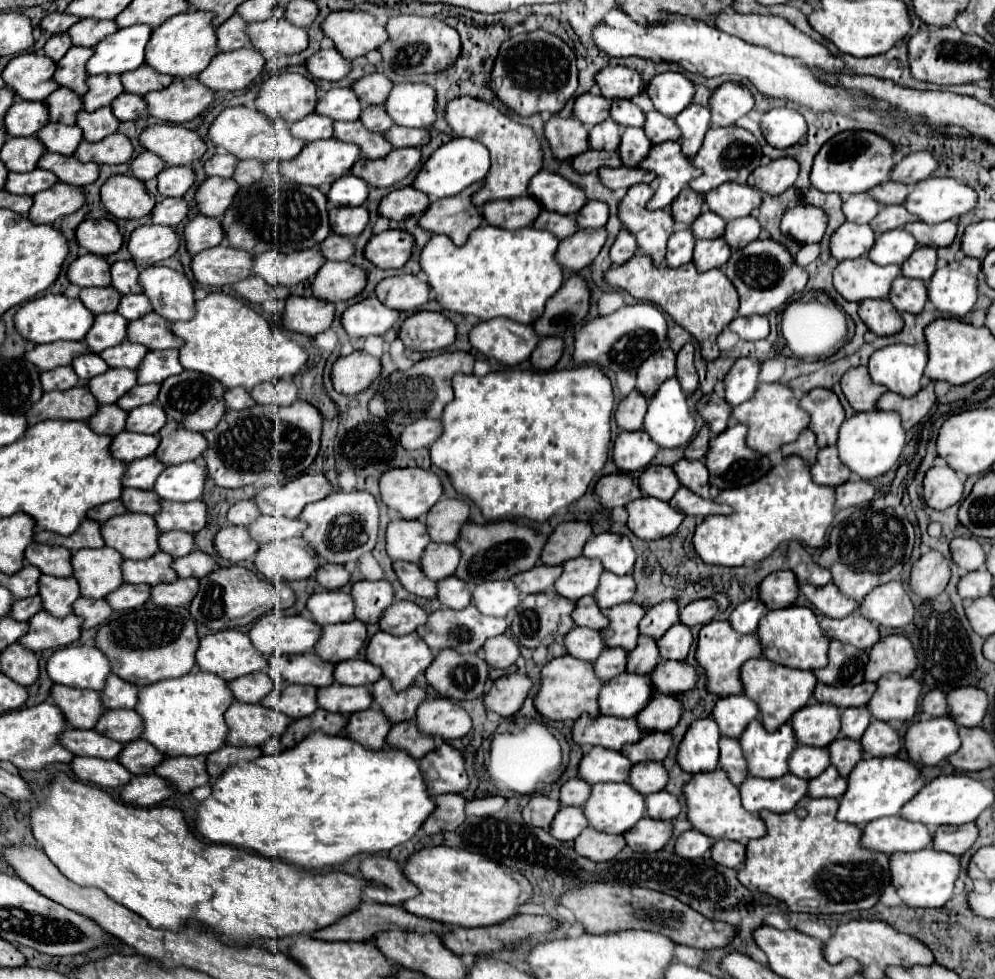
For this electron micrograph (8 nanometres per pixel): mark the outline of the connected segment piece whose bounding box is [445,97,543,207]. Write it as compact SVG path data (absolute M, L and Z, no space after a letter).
M459 97L459 99L449 101L445 107L445 121L453 129L455 137L475 139L489 149L489 155L491 155L491 167L487 171L489 175L483 187L471 197L471 201L477 207L493 199L513 199L513 197L527 195L527 185L531 177L539 173L543 165L541 147L531 127L509 119L495 105L475 99L475 97Z

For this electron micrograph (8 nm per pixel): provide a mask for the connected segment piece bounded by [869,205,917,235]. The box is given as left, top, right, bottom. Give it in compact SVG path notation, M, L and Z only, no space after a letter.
M887 205L887 207L881 207L879 215L869 225L875 231L875 235L881 235L885 231L903 227L909 221L917 221L917 217L911 215L903 205Z

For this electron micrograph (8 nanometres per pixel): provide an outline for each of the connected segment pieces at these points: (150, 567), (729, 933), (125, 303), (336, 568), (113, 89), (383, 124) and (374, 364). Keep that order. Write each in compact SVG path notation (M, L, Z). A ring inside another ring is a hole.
M159 551L151 559L141 561L123 561L123 583L145 583L145 585L157 585L157 583L171 583L177 575L171 569L173 557Z
M587 883L577 891L565 893L559 901L573 911L575 919L589 933L609 933L609 931L627 931L627 929L645 929L667 935L677 945L689 945L697 949L719 949L727 947L735 937L735 927L723 921L711 921L691 909L689 905L677 901L671 895L657 893L641 887L627 885L609 885L609 883Z
M139 293L139 295L123 295L121 301L119 301L119 307L117 307L117 313L123 315L127 321L139 319L141 315L147 315L149 311L151 311L151 303L143 293Z
M323 563L315 573L317 583L325 589L341 589L343 585L349 583L349 577L351 573L343 565L331 565L331 563Z
M95 75L87 79L89 91L83 95L83 109L97 111L99 107L109 105L115 97L123 93L119 75Z
M367 105L363 109L363 115L359 117L359 121L369 129L369 131L375 131L375 133L385 133L393 121L391 117L385 113L385 107L383 105Z
M353 351L347 357L339 357L331 369L333 387L345 395L357 395L367 389L381 371L379 357L365 351Z

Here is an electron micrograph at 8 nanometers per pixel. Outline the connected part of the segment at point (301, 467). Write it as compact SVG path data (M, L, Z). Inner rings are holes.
M295 401L287 407L255 405L251 409L227 411L219 425L205 431L209 447L203 453L207 461L207 475L219 487L239 487L239 471L275 471L287 479L303 473L315 459L321 445L321 413L305 403Z

